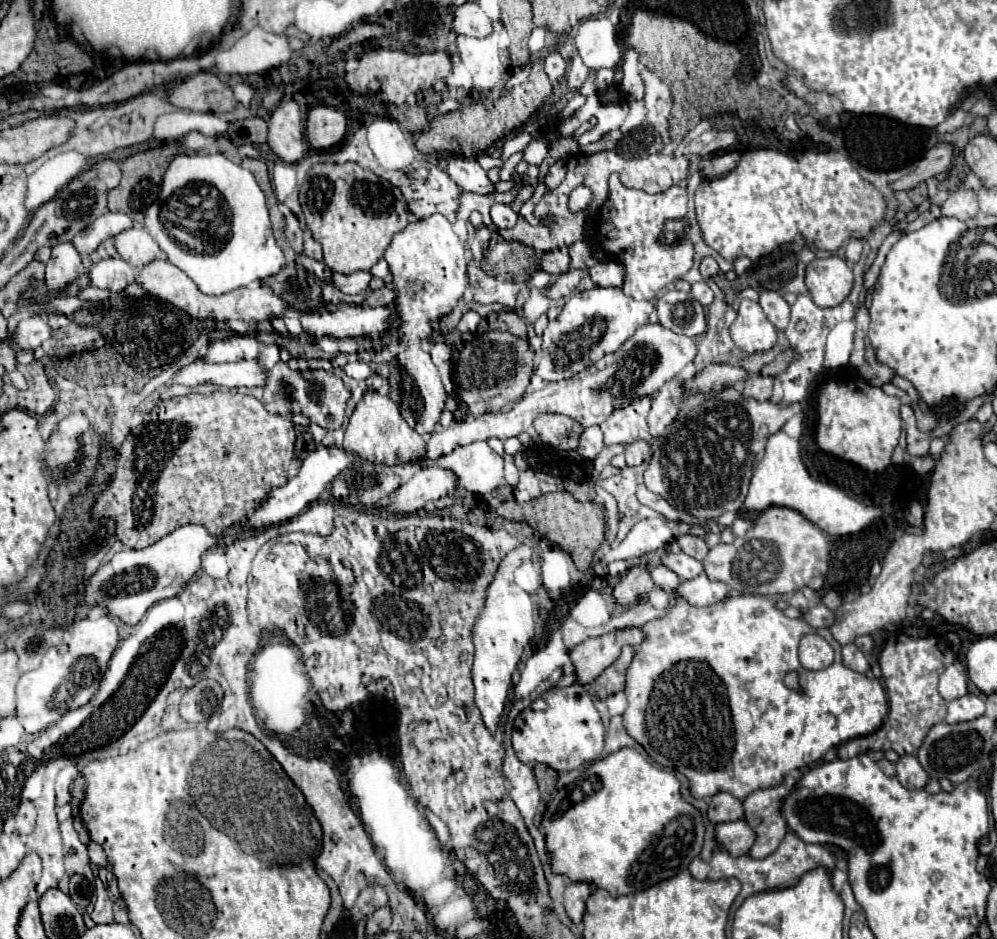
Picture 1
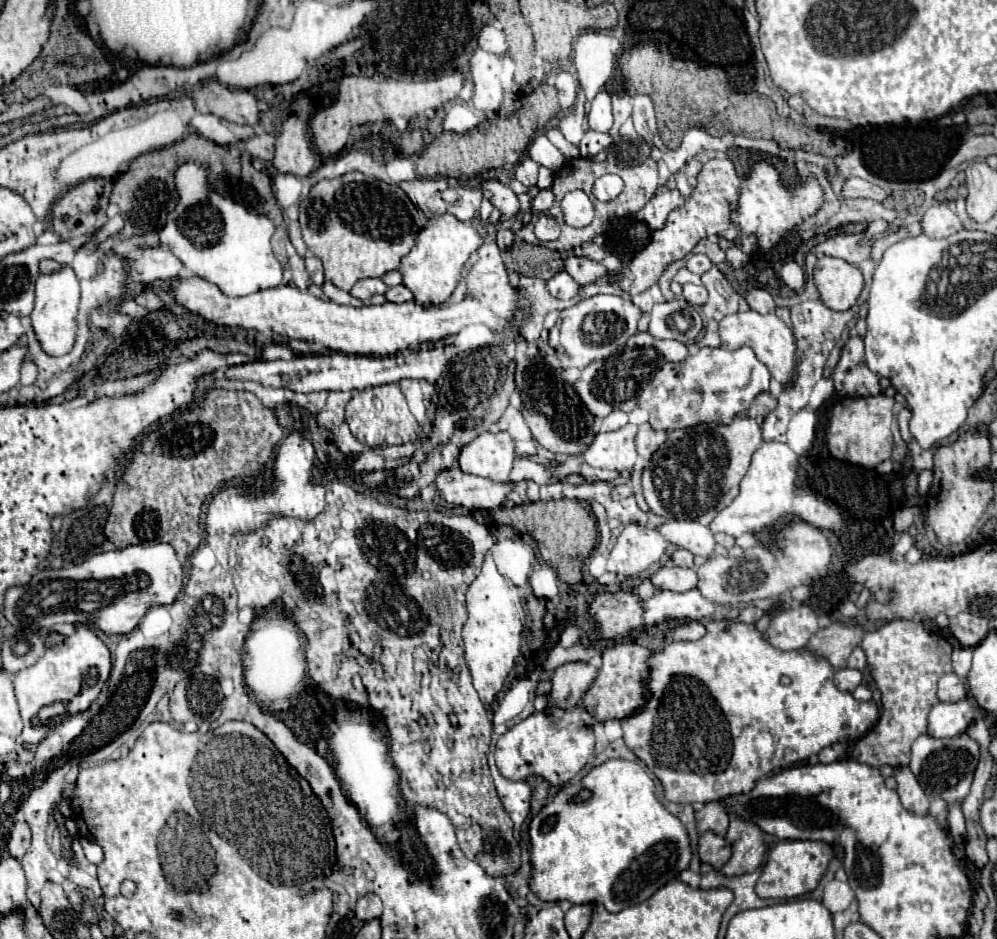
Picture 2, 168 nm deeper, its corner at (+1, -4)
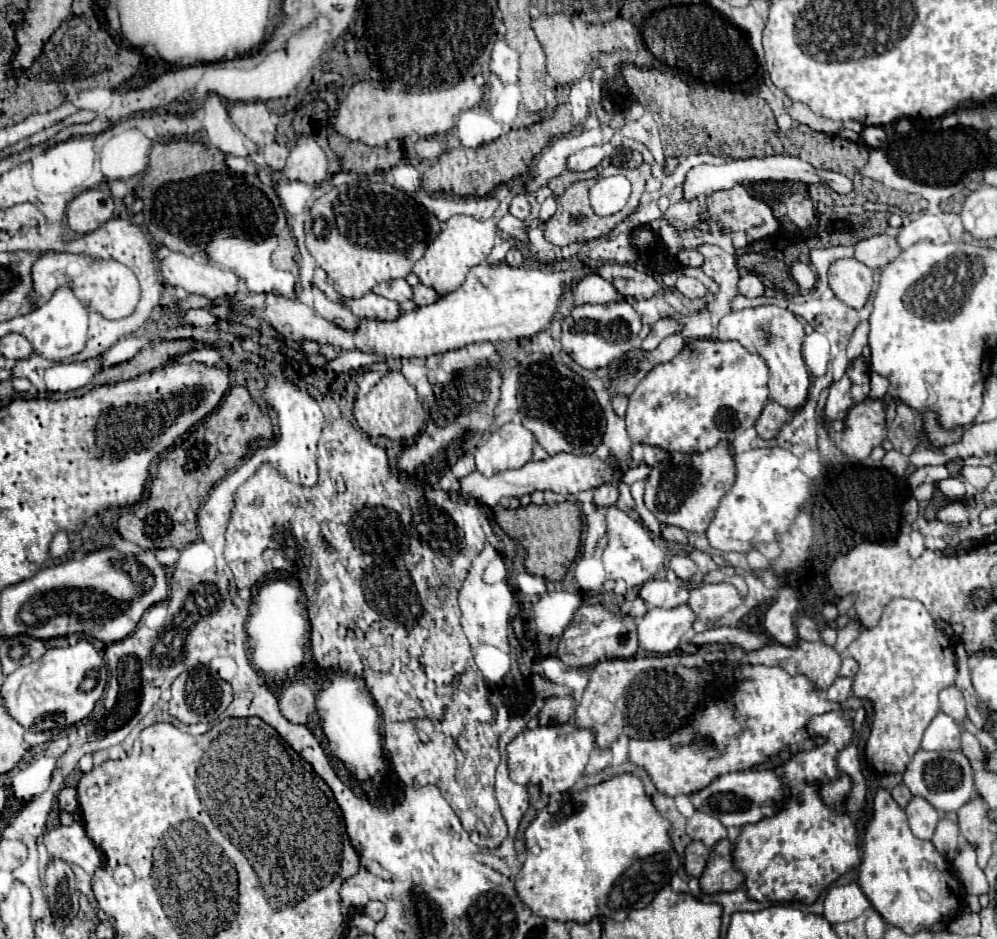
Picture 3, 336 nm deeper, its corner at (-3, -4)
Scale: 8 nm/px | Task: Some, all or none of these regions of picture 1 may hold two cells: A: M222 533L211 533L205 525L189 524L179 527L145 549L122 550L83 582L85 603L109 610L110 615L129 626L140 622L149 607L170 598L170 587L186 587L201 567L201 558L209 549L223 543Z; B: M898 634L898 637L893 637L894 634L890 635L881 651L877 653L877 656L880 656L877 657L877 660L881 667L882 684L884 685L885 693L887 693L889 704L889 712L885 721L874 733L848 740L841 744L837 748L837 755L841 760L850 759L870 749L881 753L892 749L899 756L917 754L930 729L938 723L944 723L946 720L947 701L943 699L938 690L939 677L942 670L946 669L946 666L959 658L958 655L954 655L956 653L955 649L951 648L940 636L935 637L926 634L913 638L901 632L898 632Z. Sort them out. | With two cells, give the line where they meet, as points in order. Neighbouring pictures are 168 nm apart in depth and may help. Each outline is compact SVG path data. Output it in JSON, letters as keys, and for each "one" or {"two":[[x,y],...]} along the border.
{"A":"one","B":"one"}

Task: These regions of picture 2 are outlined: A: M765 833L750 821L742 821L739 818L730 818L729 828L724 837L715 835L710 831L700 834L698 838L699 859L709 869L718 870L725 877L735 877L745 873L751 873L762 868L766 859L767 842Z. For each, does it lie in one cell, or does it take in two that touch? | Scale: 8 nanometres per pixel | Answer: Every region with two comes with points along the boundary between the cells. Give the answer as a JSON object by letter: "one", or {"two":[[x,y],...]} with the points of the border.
{"A":{"two":[[724,836],[724,839],[729,844],[730,856],[718,870]]}}

